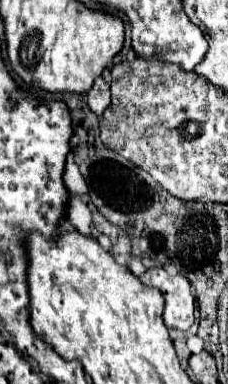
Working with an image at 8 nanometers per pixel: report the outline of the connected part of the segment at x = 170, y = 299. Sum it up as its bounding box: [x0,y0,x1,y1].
[141,268,195,330]

